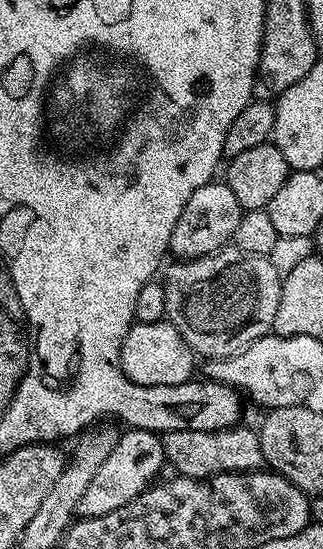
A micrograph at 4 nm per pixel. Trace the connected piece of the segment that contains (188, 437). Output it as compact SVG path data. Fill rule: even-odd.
M236 426L221 432L205 430L173 430L162 433L163 455L166 463L175 467L180 476L194 480L208 480L222 472L254 472L264 467L265 461L259 433L254 427Z

